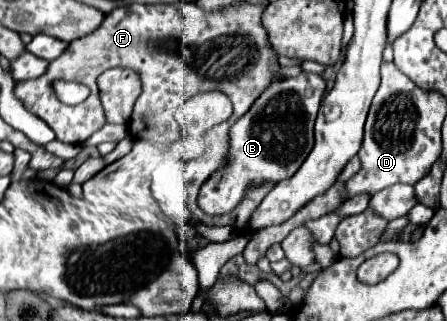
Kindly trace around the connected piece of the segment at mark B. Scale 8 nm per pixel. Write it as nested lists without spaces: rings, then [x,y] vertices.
[[[301,72],[295,78],[271,82],[253,106],[229,128],[227,164],[201,186],[197,204],[209,216],[233,212],[247,190],[265,182],[281,182],[299,170],[313,148],[313,124],[327,82],[321,74]]]

